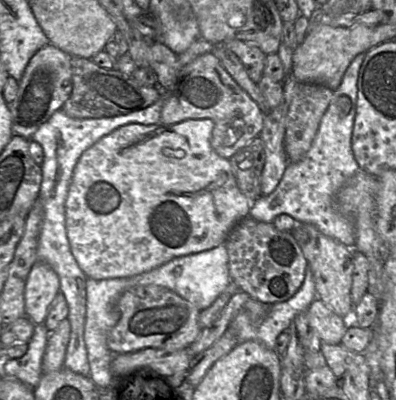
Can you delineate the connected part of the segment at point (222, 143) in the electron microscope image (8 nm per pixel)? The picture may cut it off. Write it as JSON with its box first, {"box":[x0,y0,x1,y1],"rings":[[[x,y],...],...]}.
{"box":[161,51,264,158],"rings":[[[212,51],[181,67],[172,87],[163,91],[165,101],[161,110],[161,123],[172,125],[187,119],[211,119],[214,122],[211,145],[223,158],[231,158],[259,136],[263,128],[264,113],[231,77]]]}

